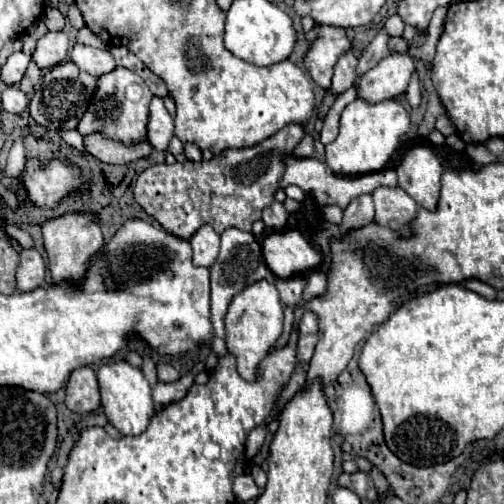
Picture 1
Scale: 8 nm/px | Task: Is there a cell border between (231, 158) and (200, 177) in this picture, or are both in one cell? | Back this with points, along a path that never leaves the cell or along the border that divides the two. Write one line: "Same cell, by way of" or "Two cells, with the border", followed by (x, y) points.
Same cell, by way of (200, 174)

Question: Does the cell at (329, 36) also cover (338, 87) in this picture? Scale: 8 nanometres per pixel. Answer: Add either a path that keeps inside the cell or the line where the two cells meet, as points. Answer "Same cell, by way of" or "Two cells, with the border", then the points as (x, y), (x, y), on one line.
Two cells, with the border (329, 90), (329, 88), (332, 86), (333, 68), (335, 67), (337, 60), (342, 55), (344, 55), (346, 51), (349, 51), (349, 48), (353, 48)

